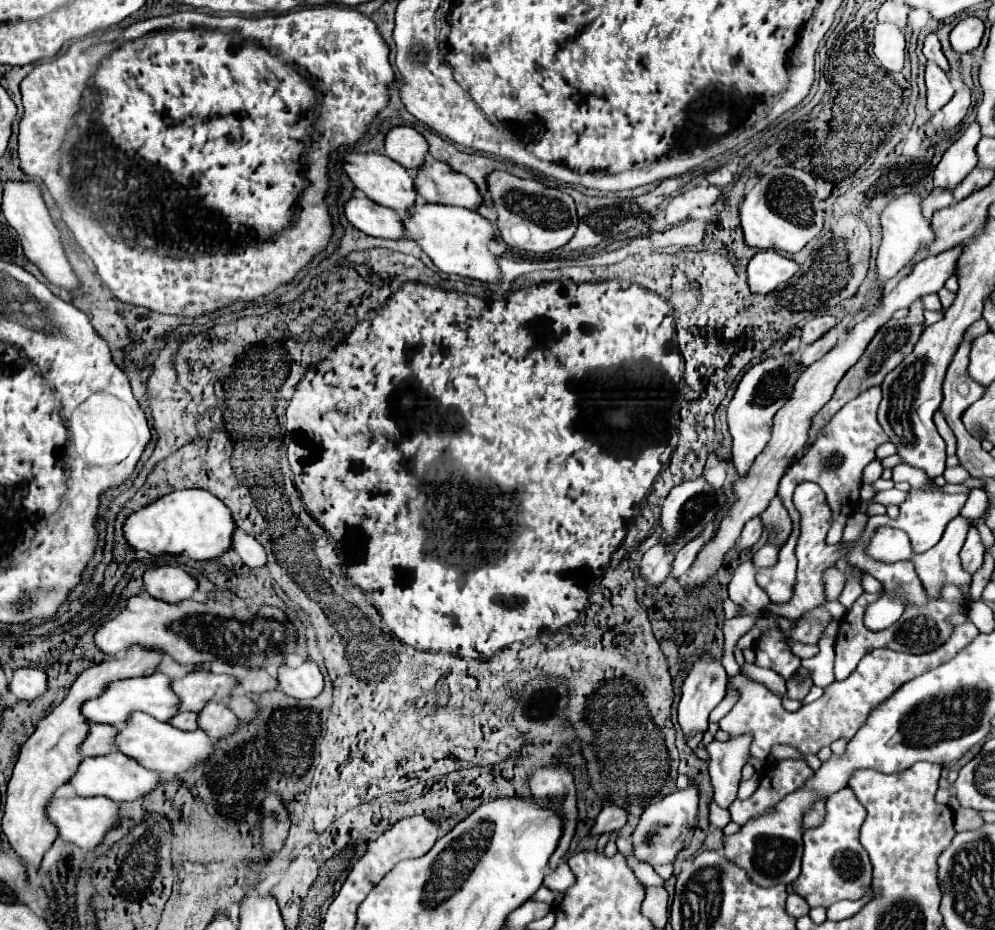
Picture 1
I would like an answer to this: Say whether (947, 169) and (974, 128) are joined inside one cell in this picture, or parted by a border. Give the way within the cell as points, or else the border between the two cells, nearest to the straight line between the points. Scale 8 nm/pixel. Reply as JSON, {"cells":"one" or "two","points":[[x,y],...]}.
{"cells":"one","points":[[961,149]]}

